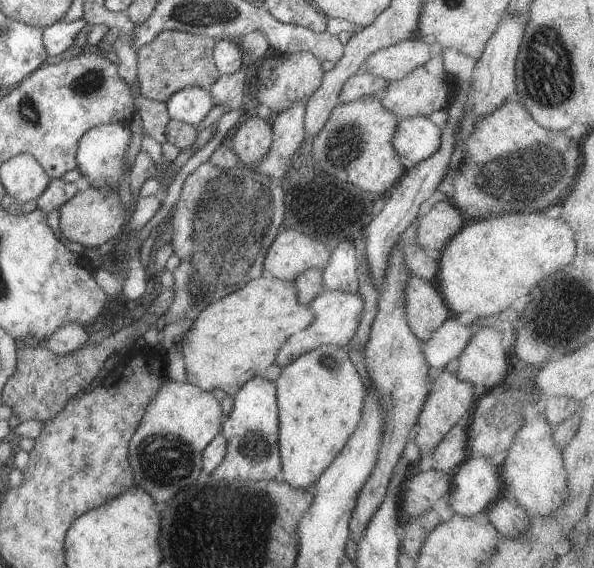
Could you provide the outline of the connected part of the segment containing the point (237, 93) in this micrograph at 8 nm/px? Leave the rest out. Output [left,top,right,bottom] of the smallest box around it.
[207,69,248,110]

